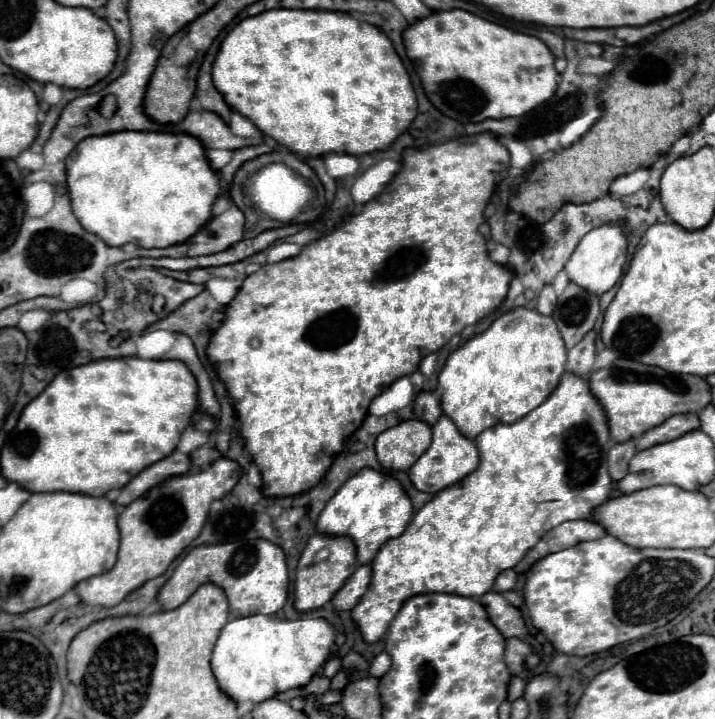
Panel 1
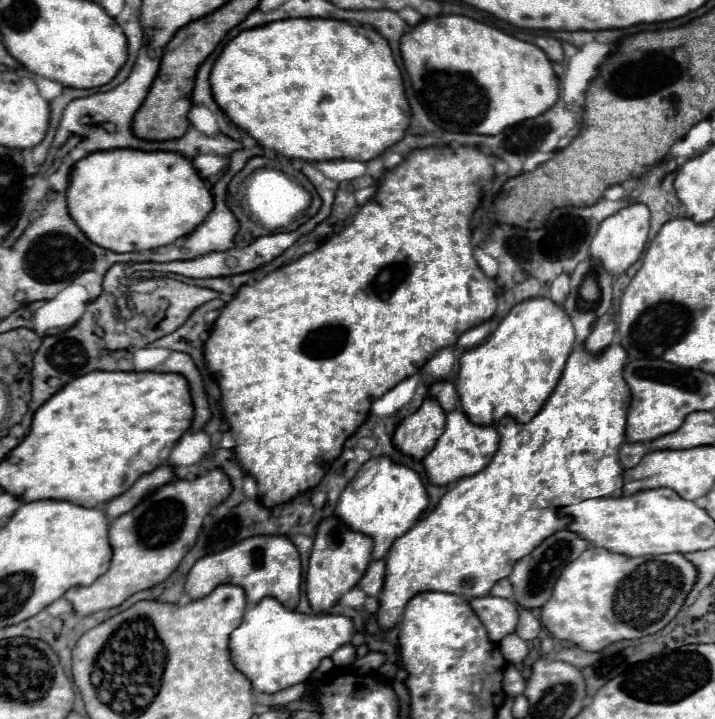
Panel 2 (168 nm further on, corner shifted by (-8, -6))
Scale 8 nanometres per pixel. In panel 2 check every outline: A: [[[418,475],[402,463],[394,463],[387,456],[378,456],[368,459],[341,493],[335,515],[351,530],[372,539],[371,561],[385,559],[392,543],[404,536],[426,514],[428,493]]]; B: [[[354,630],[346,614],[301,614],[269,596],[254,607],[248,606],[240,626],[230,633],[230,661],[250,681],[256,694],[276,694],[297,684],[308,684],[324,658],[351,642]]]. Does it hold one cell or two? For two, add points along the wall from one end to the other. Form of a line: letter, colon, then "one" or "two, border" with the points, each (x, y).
A: one
B: one

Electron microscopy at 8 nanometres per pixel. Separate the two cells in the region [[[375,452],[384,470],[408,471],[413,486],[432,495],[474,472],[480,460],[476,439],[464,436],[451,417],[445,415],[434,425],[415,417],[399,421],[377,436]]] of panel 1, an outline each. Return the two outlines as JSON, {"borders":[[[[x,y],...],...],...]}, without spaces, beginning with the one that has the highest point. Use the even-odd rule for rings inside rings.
{"borders":[[[[440,416],[432,427],[432,434],[432,442],[428,450],[419,456],[408,472],[411,483],[417,490],[436,495],[440,490],[456,484],[457,481],[474,472],[480,460],[480,453],[476,439],[466,437],[459,432],[451,417]]],[[[415,417],[399,421],[377,436],[375,452],[383,469],[409,471],[432,442],[432,427]]]]}

